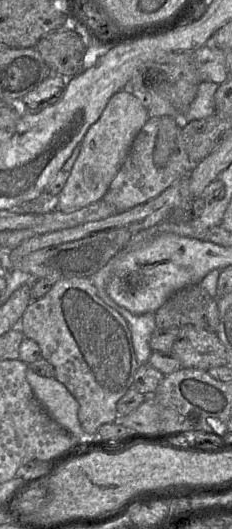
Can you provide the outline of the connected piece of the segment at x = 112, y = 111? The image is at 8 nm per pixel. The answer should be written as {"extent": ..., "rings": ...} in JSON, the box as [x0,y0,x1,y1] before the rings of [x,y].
{"extent":[56,90,150,213],"rings":[[[121,90],[111,96],[98,120],[93,123],[80,143],[80,152],[68,179],[57,195],[56,209],[71,213],[102,200],[111,182],[124,163],[132,142],[150,114],[131,93]]]}

